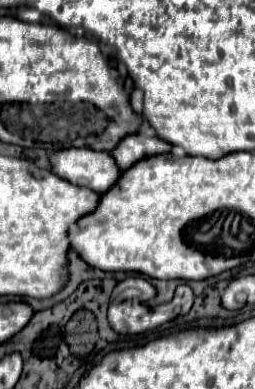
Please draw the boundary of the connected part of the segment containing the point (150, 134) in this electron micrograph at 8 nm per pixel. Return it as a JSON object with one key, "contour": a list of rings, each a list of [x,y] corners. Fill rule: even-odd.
{"contour":[[[144,123],[140,133],[126,137],[112,151],[112,157],[116,159],[118,167],[128,169],[128,165],[132,165],[132,161],[140,161],[140,157],[154,157],[156,153],[170,153],[170,151],[172,145],[168,145],[168,141],[160,141],[155,130]]]}

